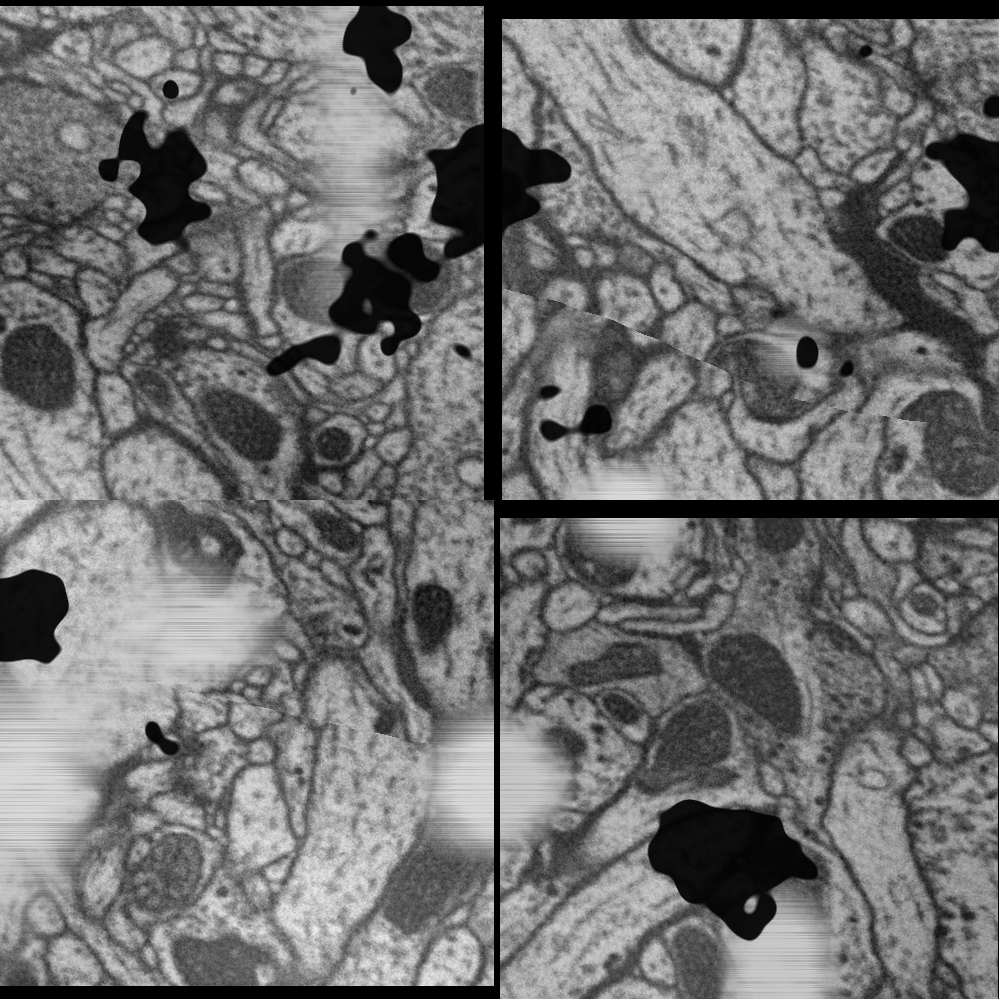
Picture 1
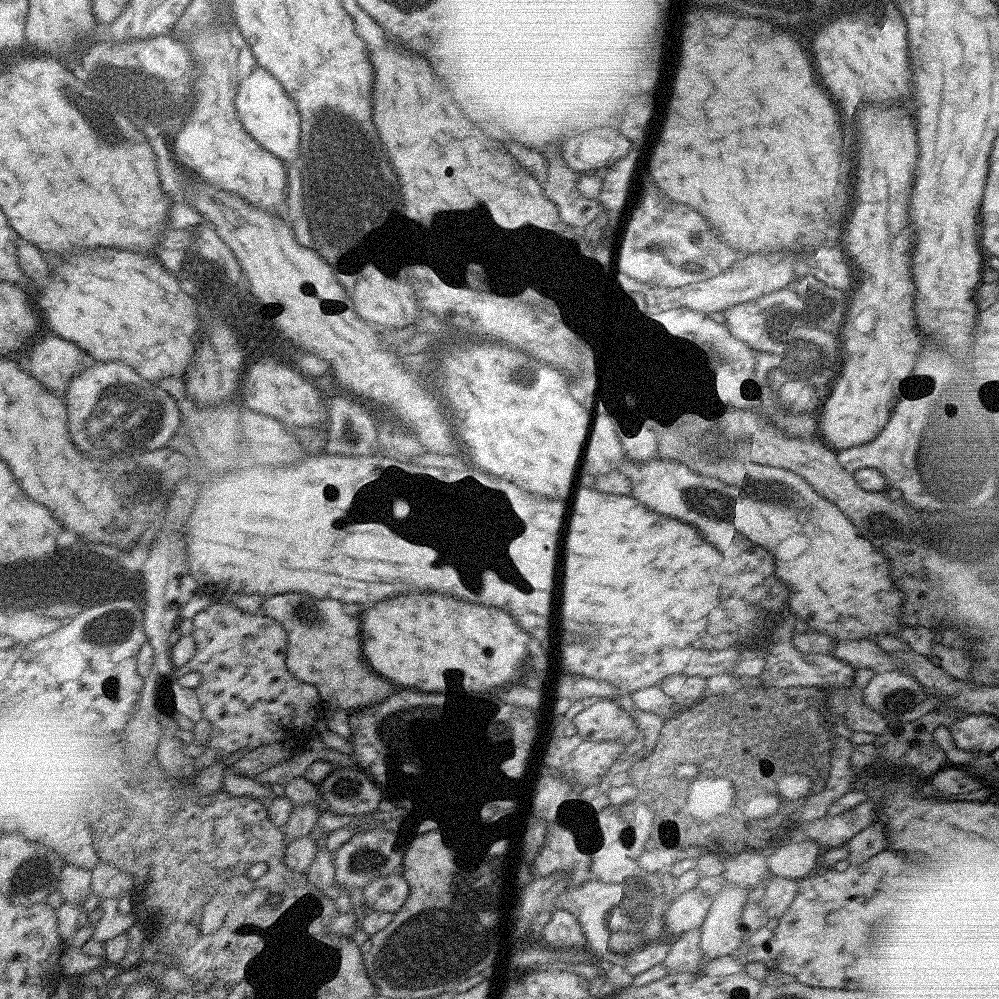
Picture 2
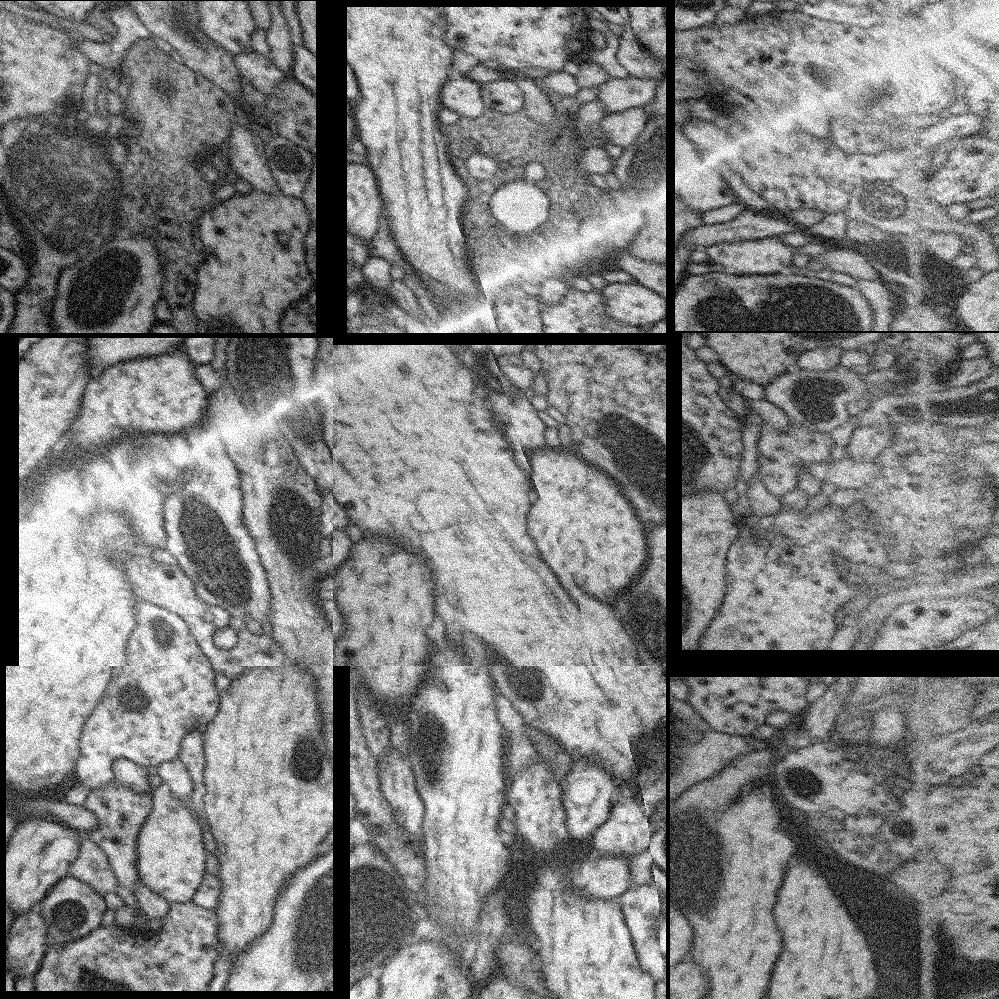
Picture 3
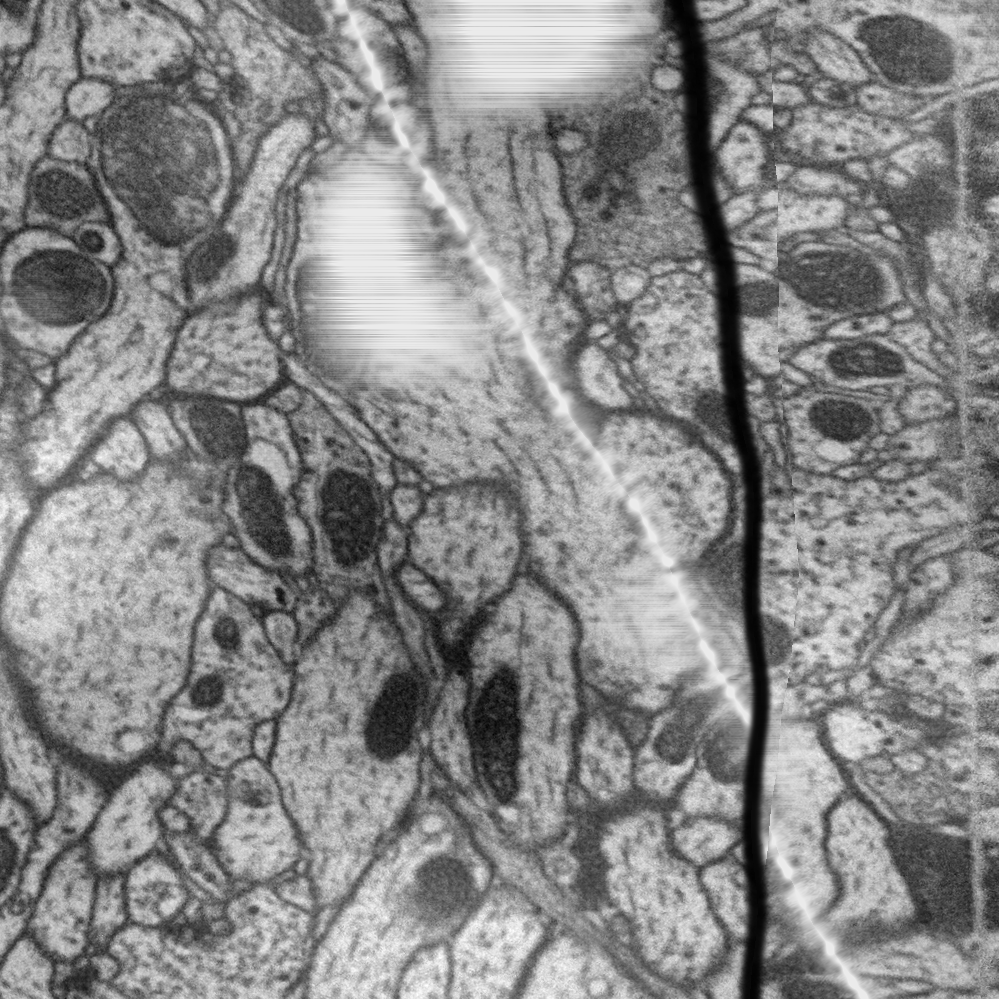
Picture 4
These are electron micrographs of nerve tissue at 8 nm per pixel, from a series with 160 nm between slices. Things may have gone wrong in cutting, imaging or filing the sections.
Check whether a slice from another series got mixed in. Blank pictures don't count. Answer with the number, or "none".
none

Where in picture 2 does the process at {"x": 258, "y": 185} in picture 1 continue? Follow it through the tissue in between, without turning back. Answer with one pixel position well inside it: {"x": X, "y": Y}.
{"x": 562, "y": 933}

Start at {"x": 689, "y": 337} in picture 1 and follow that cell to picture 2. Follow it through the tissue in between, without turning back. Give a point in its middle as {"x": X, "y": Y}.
{"x": 215, "y": 435}

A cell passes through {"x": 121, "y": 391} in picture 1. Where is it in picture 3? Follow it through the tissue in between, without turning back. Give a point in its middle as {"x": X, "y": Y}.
{"x": 526, "y": 427}

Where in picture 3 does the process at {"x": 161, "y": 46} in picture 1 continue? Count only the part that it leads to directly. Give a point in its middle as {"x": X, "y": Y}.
{"x": 617, "y": 94}

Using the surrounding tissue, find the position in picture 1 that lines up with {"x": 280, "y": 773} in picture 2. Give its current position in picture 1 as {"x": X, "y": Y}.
{"x": 371, "y": 498}

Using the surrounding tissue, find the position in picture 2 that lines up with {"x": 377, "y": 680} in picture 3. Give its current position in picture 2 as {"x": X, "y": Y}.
{"x": 515, "y": 387}

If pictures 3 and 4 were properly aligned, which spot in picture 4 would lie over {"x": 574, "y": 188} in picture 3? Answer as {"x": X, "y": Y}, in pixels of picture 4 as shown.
{"x": 671, "y": 160}

